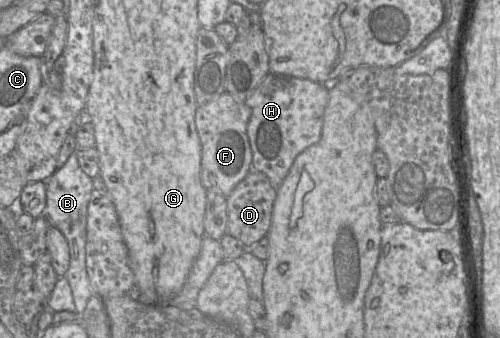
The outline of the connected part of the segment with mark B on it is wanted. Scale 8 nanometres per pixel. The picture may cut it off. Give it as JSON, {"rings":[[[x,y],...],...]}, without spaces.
{"rings":[[[73,152],[62,167],[57,168],[47,181],[41,182],[46,184],[45,216],[68,242],[70,265],[64,277],[72,290],[76,312],[82,314],[94,295],[86,269],[87,216],[93,180],[80,168],[76,152]]]}

